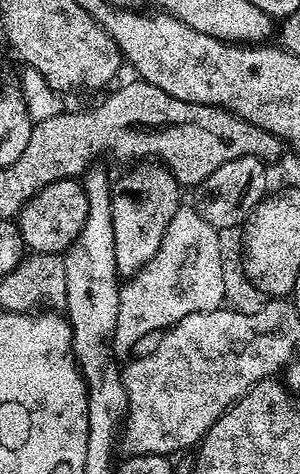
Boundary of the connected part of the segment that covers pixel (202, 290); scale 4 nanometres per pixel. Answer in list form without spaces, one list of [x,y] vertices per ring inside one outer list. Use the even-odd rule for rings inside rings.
[[[183,204],[177,209],[175,216],[171,216],[171,224],[167,224],[167,232],[163,232],[159,252],[126,281],[129,283],[121,286],[119,320],[113,337],[114,354],[128,355],[136,342],[143,341],[148,334],[168,330],[183,320],[183,316],[191,316],[191,312],[222,309],[225,293],[220,239],[219,231],[207,224],[192,205]]]

